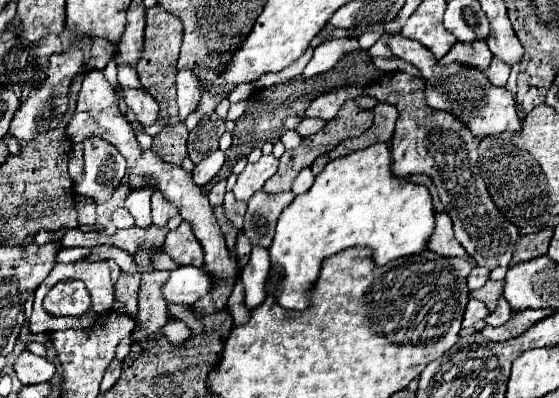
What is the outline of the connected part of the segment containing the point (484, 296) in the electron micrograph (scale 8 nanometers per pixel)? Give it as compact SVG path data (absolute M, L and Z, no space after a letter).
M489 279L481 289L471 291L471 297L483 301L487 305L487 309L493 311L495 305L497 305L497 299L501 297L501 293L503 293L503 281L491 281Z

